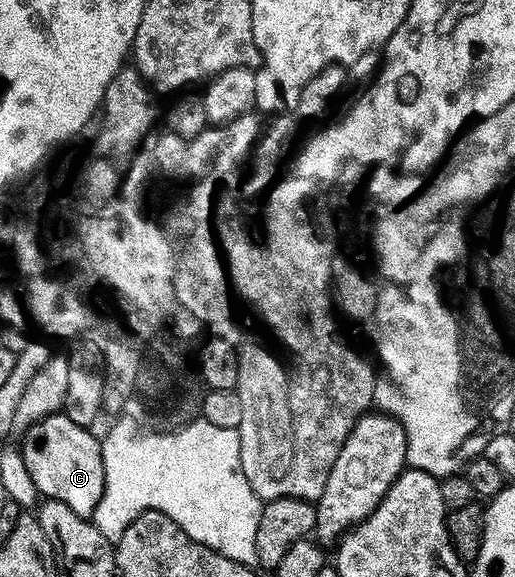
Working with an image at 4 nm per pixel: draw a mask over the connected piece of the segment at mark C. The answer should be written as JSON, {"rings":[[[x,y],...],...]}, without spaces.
{"rings":[[[64,412],[49,414],[35,426],[24,431],[20,451],[28,473],[35,482],[39,495],[63,501],[74,513],[93,515],[96,504],[104,492],[104,460],[102,443],[90,435],[87,427],[68,420]]]}

